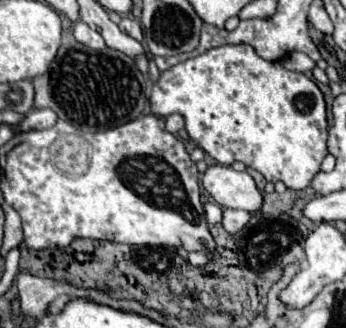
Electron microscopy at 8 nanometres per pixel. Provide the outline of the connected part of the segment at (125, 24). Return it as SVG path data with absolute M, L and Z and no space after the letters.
M122 19L120 21L120 29L124 31L124 33L128 33L130 37L134 37L136 41L142 41L144 39L144 33L142 33L142 27L140 27L140 23L138 21L134 21L134 19Z

